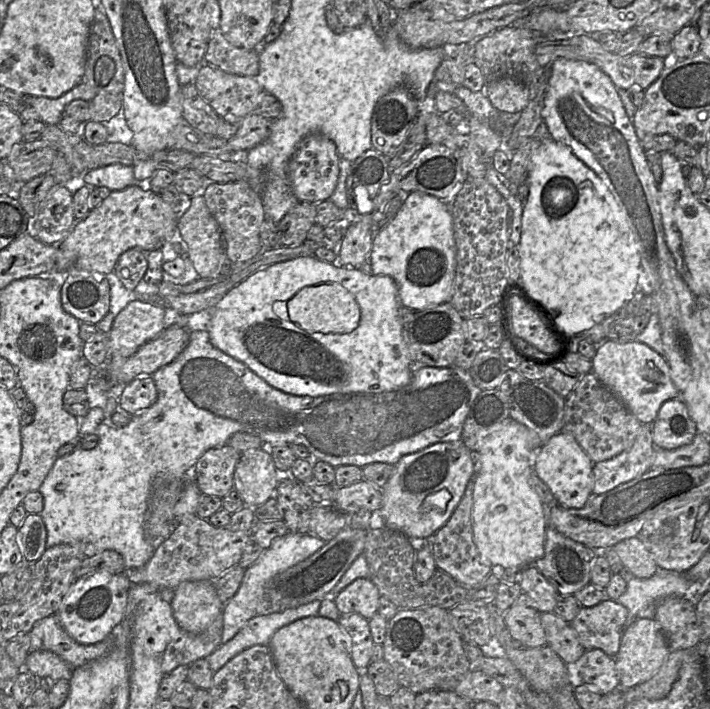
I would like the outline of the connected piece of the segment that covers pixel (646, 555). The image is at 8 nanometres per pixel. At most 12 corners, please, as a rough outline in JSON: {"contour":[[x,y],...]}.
{"contour":[[639,537],[611,549],[636,578],[658,571],[653,555]]}

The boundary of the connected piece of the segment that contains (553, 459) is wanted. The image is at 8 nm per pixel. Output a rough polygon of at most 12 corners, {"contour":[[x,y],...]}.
{"contour":[[559,432],[533,470],[559,506],[580,509],[593,493],[592,460]]}

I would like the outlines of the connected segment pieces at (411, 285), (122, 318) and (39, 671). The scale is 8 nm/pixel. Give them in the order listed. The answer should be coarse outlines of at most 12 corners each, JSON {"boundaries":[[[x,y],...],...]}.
{"boundaries":[[[410,192],[375,233],[373,275],[401,306],[449,303],[456,242],[447,203]],[[133,300],[114,318],[110,356],[128,358],[164,329],[163,307]],[[48,650],[31,651],[25,670],[69,681],[75,668]]]}

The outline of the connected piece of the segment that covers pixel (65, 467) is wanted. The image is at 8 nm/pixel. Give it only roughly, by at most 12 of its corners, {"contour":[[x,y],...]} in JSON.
{"contour":[[190,332],[152,406],[56,459],[47,548],[142,567],[158,479],[233,434],[334,468],[461,441],[482,391],[295,396]]}

